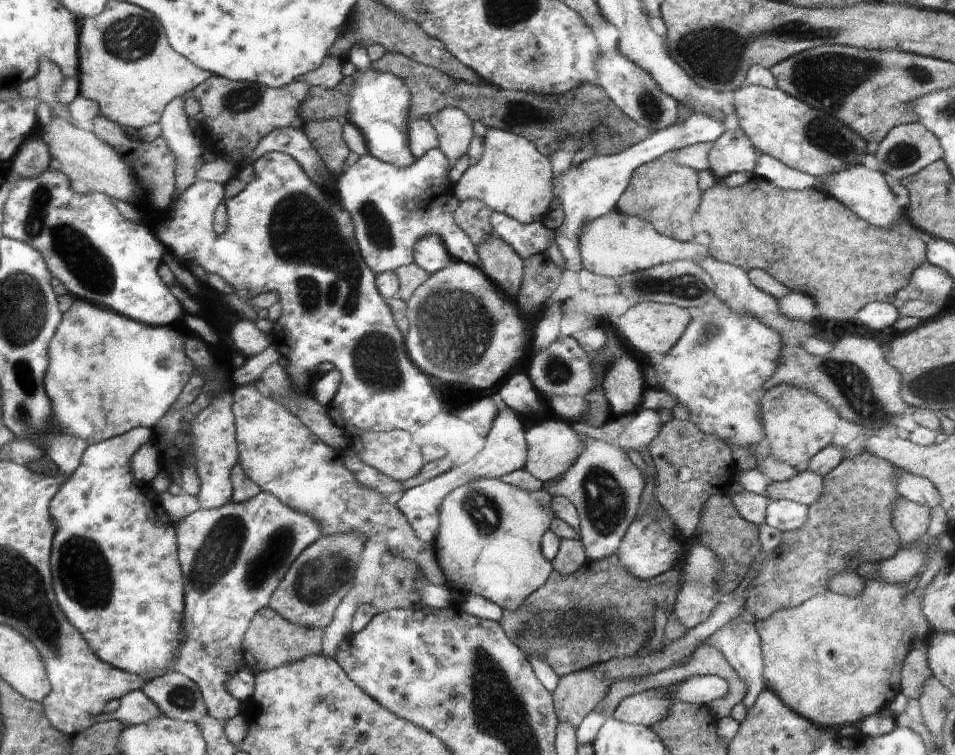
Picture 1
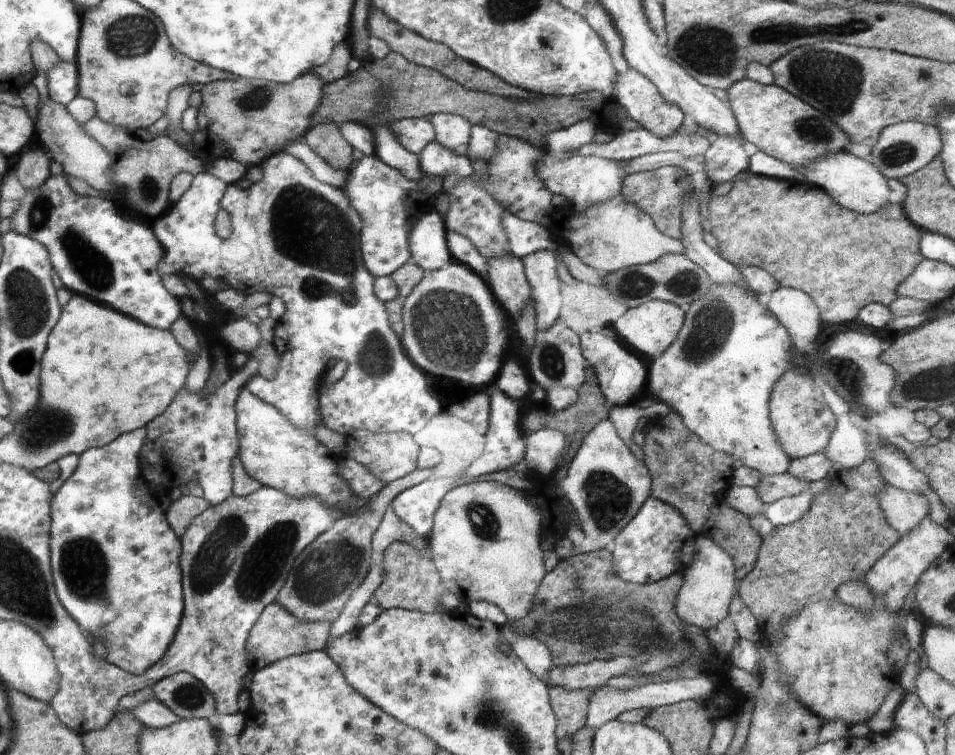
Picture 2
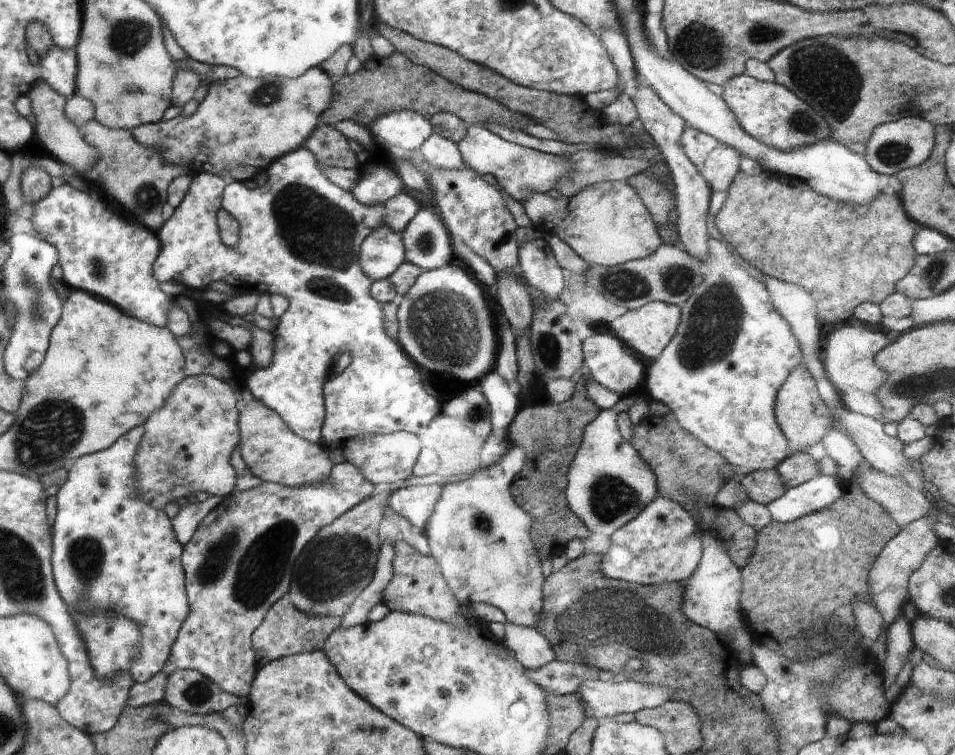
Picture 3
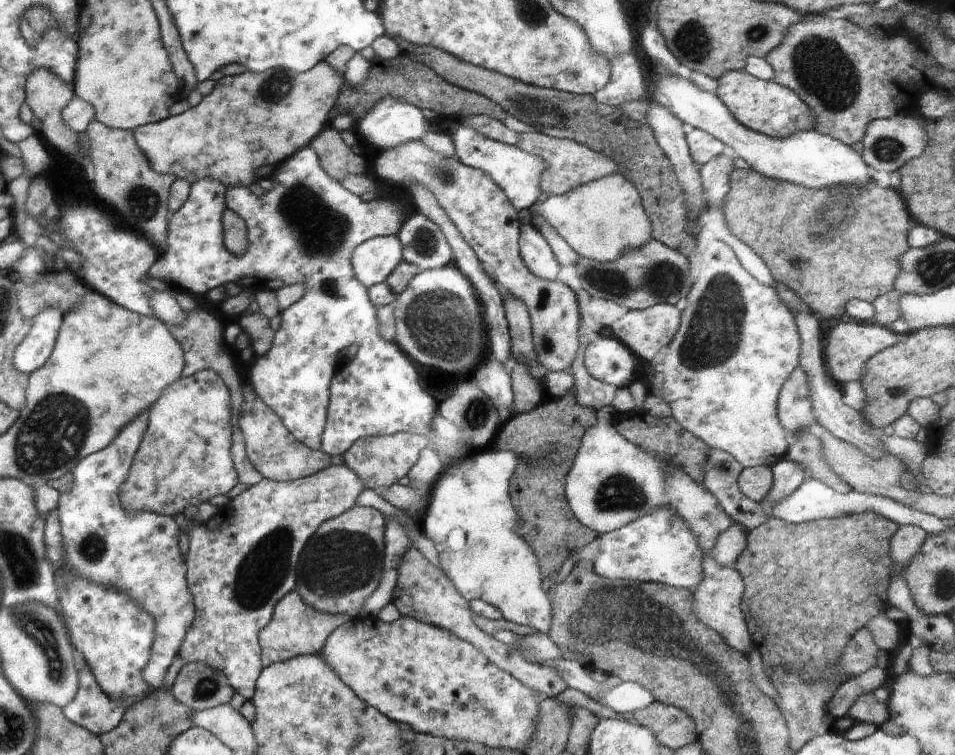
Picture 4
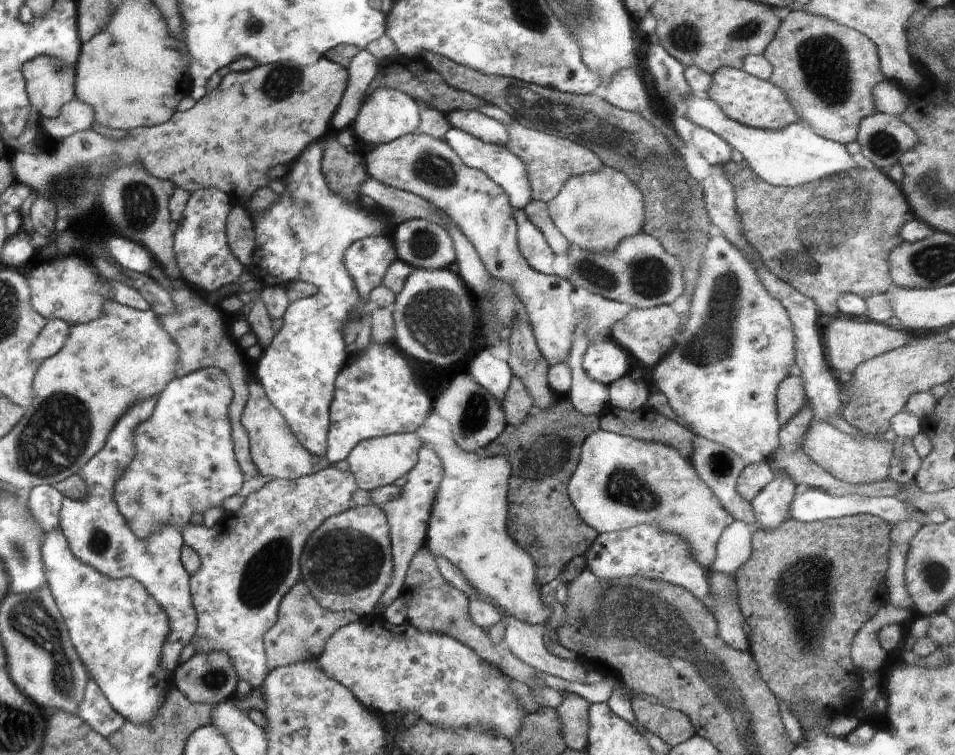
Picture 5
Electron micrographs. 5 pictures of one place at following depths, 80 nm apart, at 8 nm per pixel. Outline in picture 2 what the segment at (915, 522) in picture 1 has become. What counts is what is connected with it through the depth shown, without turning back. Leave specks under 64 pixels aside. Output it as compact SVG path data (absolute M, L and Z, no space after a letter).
M888 483L883 484L878 502L888 524L901 535L910 532L930 510L922 492L905 491Z

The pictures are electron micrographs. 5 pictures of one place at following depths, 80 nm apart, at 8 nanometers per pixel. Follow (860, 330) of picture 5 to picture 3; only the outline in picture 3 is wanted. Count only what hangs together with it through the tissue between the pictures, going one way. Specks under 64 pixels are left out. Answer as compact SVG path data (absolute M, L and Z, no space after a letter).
M853 321L844 322L833 328L822 354L822 363L837 390L843 394L848 388L855 388L875 396L875 390L885 381L885 371L875 365L875 354L895 340L896 335L881 327L862 325Z

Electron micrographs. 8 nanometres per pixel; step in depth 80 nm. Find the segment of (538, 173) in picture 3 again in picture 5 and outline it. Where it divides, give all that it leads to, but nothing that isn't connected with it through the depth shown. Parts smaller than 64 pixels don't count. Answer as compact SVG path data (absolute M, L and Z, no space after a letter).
M450 127L443 139L447 141L450 148L462 159L466 166L480 169L485 172L504 192L508 195L510 204L514 209L523 209L528 201L531 201L531 186L529 174L523 161L512 154L506 146L485 143L478 137L472 136L460 129Z

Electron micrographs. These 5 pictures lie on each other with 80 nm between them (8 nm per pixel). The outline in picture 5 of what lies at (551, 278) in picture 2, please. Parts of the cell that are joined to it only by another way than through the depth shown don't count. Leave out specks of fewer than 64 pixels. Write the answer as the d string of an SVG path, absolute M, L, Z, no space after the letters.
M513 208L513 217L517 226L518 248L530 268L545 275L554 275L552 262L555 254L543 232L534 226L522 209Z

